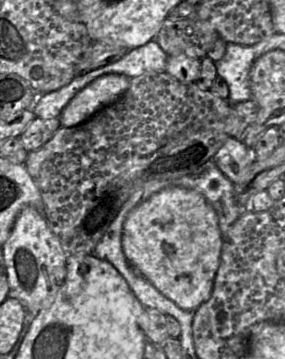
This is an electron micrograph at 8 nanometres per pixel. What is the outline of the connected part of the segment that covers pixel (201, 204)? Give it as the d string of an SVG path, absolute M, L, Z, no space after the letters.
M168 186L133 208L123 225L122 248L130 265L180 308L195 311L212 293L220 265L218 215L197 190Z

